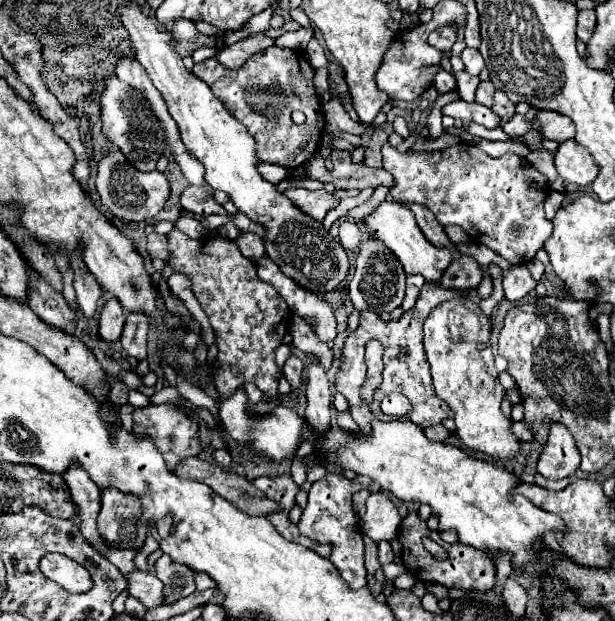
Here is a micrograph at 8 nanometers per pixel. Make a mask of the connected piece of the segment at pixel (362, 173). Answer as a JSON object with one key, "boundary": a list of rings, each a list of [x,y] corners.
{"boundary":[[[334,149],[334,169],[324,169],[324,159],[320,155],[314,155],[306,163],[306,171],[312,179],[322,183],[334,183],[338,189],[366,189],[366,187],[378,187],[384,185],[392,189],[396,185],[394,177],[384,169],[372,169],[362,163],[352,163],[348,151],[336,151]]]}

